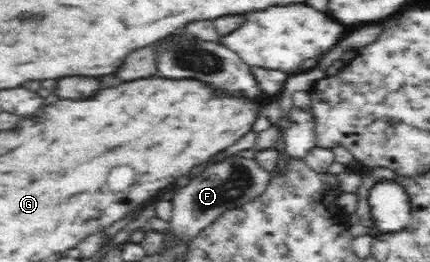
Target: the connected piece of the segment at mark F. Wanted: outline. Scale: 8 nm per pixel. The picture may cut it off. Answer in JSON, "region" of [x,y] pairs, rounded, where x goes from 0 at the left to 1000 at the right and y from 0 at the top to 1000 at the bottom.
{"region":[[[537,599],[533,615],[500,622],[407,737],[398,763],[400,832],[393,844],[398,863],[391,889],[414,912],[447,916],[526,805],[586,771],[626,710],[628,660],[609,641],[591,603]]]}

